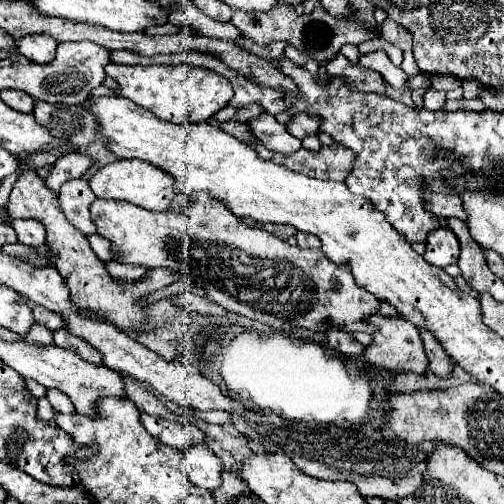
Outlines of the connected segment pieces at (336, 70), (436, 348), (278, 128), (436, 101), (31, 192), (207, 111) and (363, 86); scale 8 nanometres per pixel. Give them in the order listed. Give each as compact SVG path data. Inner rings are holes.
M338 54L334 60L330 60L330 62L326 64L326 74L336 76L336 78L344 78L344 68L346 68L346 66L352 66L352 64L348 64L342 54Z
M420 332L420 338L422 338L426 354L428 354L428 370L440 378L450 378L454 364L448 360L448 356L444 354L444 350L436 342L436 338L430 332Z
M262 112L258 118L252 118L248 122L250 132L272 152L280 152L280 154L294 154L296 150L302 148L302 142L298 138L294 138L292 134L288 134L286 126L280 124L272 114Z
M430 88L424 94L424 108L428 108L428 110L440 110L444 106L444 100L446 100L444 92L438 92L438 90Z
M16 156L18 160L18 168L22 170L22 174L18 176L18 180L12 186L10 192L10 200L6 210L10 212L12 218L16 216L30 216L40 220L46 226L46 246L52 248L52 252L58 256L54 266L56 270L66 278L68 288L70 288L70 298L78 308L90 308L96 310L98 316L110 318L112 324L116 324L118 328L136 328L140 330L140 326L146 322L146 312L144 312L144 304L140 302L144 296L148 296L150 292L156 292L176 280L180 280L178 272L168 272L168 270L156 270L156 272L146 272L146 276L142 276L136 282L122 282L118 278L112 278L106 270L106 264L92 252L86 236L76 230L68 218L64 216L64 212L60 210L58 204L58 194L52 192L44 178L38 176L38 172L34 168L24 166L24 158Z
M108 64L106 74L120 84L120 96L136 102L138 106L168 122L206 122L216 112L220 112L234 94L228 78L216 74L214 70L192 64Z
M366 70L366 78L364 78L364 82L358 84L358 90L360 90L360 92L386 94L386 82L384 82L384 78L382 78L378 72Z

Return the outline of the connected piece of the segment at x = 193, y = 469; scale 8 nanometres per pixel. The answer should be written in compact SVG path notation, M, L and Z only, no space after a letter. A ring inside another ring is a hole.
M194 446L184 454L184 472L190 476L190 480L196 486L202 486L206 490L216 490L220 486L220 472L222 472L222 460L208 450L208 446Z

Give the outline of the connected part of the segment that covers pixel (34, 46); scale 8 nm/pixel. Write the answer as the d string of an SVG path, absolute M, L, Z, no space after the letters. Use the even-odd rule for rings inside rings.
M30 34L30 36L24 36L18 40L18 52L38 64L54 60L56 46L58 46L58 42L52 40L52 36L48 36L48 34Z

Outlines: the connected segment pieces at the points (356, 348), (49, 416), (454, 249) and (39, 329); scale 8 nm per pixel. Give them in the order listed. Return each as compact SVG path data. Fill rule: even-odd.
M334 328L328 330L328 344L330 344L330 348L338 350L344 356L362 356L364 354L364 346L358 340L354 340L352 334L336 332Z
M41 397L37 400L38 411L37 415L40 419L52 422L55 417L55 410L52 408L51 404L48 402L47 398Z
M436 228L432 234L428 234L424 260L432 266L446 268L450 264L456 264L460 256L460 244L456 236L450 232L450 228Z
M33 324L30 329L30 334L26 336L28 344L36 344L40 346L47 346L53 344L52 332L48 331L39 324Z

